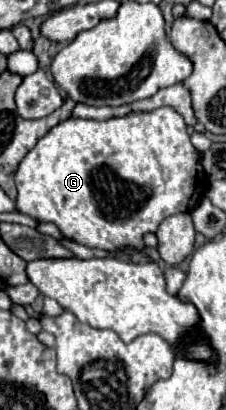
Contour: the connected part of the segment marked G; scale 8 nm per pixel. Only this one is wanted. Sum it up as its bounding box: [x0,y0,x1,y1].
[16,106,208,250]

